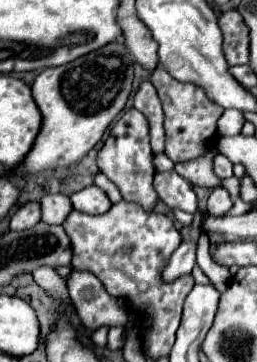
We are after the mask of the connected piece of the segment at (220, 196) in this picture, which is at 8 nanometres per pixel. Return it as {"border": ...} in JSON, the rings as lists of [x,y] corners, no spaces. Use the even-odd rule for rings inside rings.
{"border":[[[215,187],[207,199],[207,213],[212,216],[222,216],[233,206],[233,201],[224,187]]]}

